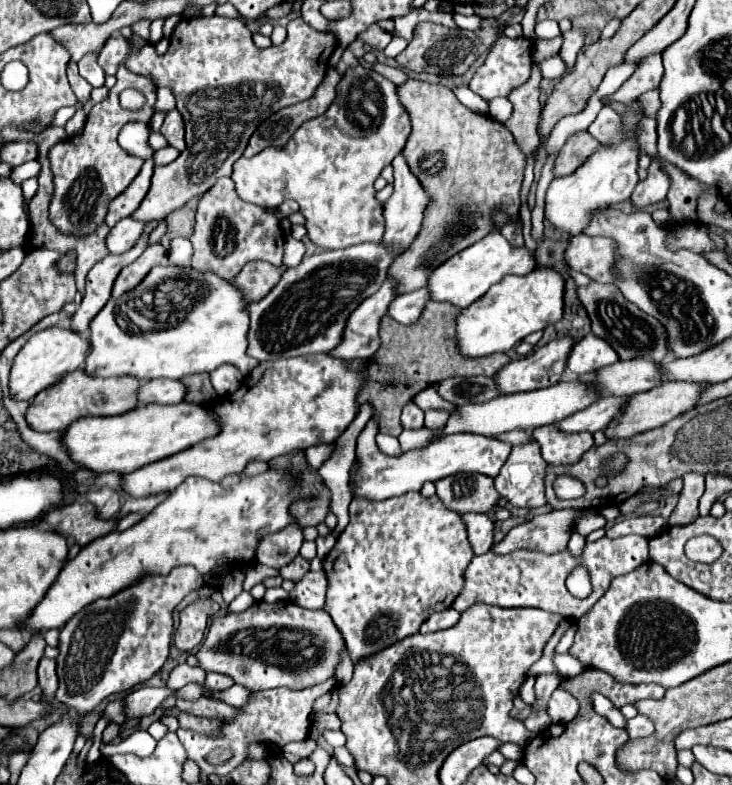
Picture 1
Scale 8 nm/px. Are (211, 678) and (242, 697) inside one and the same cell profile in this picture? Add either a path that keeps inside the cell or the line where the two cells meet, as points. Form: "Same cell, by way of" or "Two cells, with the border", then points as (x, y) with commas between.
Two cells, with the border (216, 693), (230, 690), (230, 687), (233, 687), (235, 683)

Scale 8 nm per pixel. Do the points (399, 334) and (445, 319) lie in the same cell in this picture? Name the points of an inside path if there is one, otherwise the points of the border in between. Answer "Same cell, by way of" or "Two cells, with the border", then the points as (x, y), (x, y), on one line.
Same cell, by way of (422, 336)

